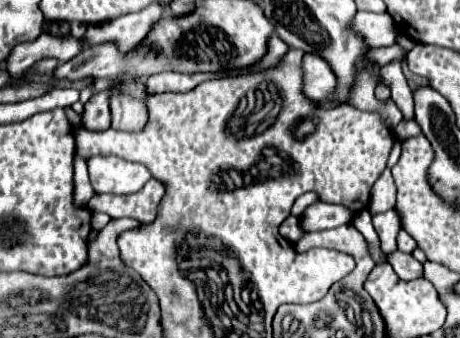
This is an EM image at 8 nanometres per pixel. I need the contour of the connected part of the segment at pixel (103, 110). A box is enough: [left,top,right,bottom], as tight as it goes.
[82,90,110,130]

